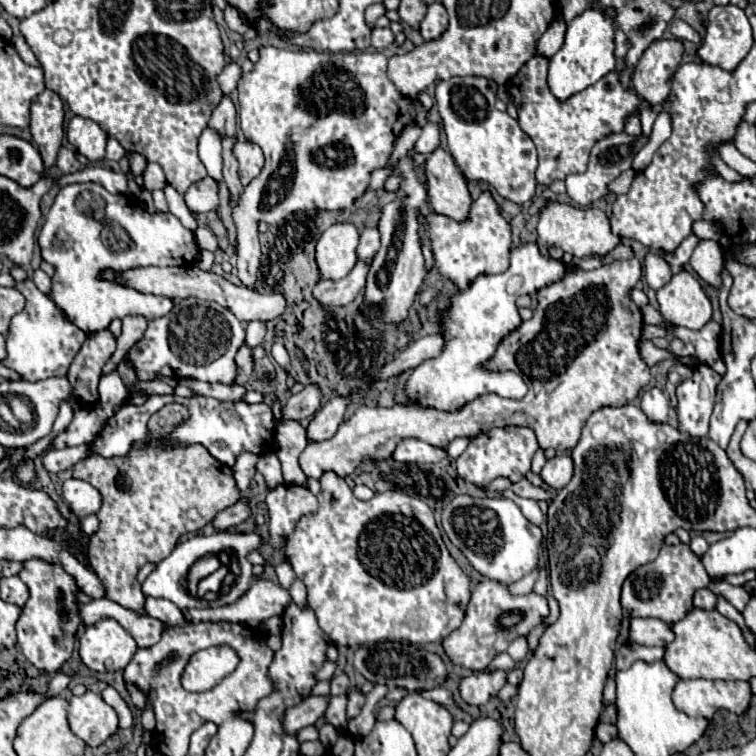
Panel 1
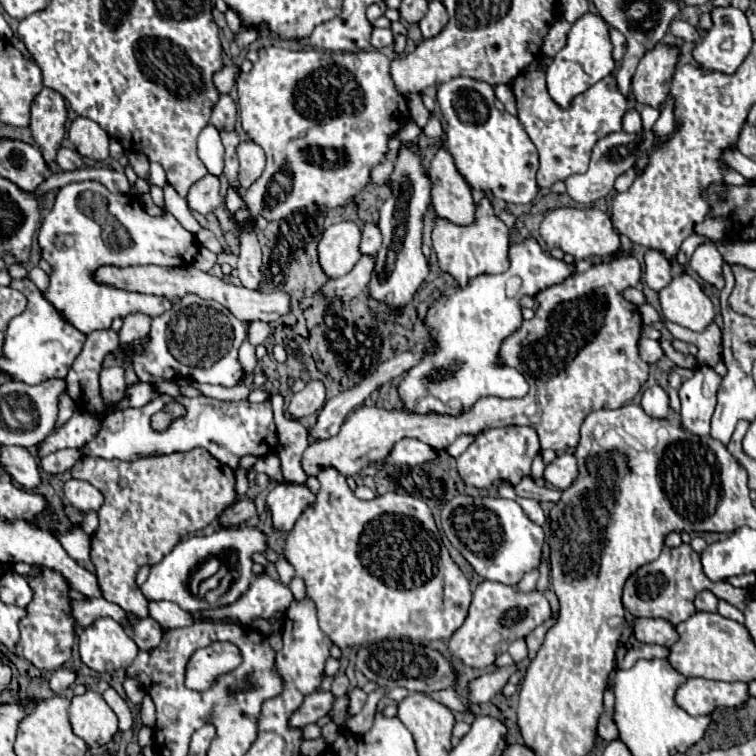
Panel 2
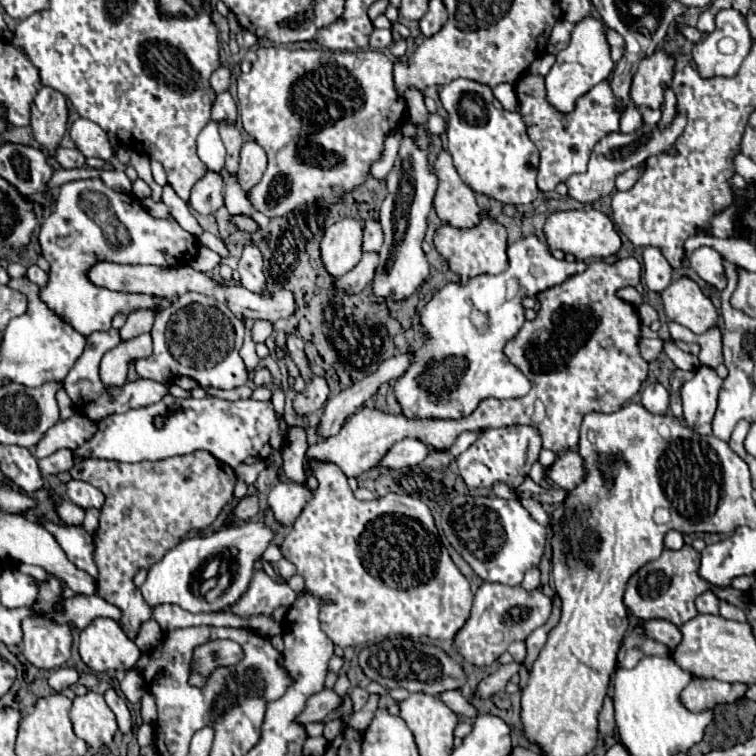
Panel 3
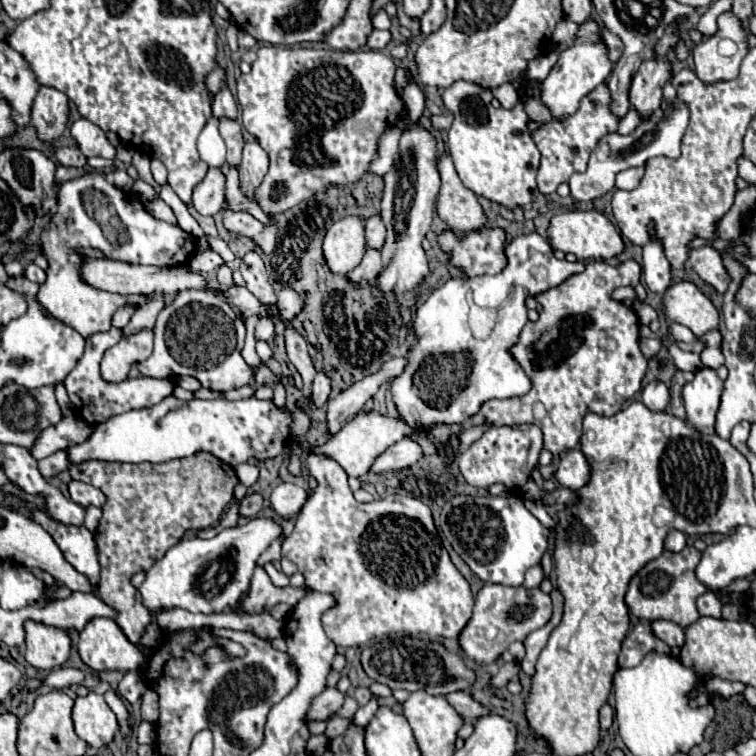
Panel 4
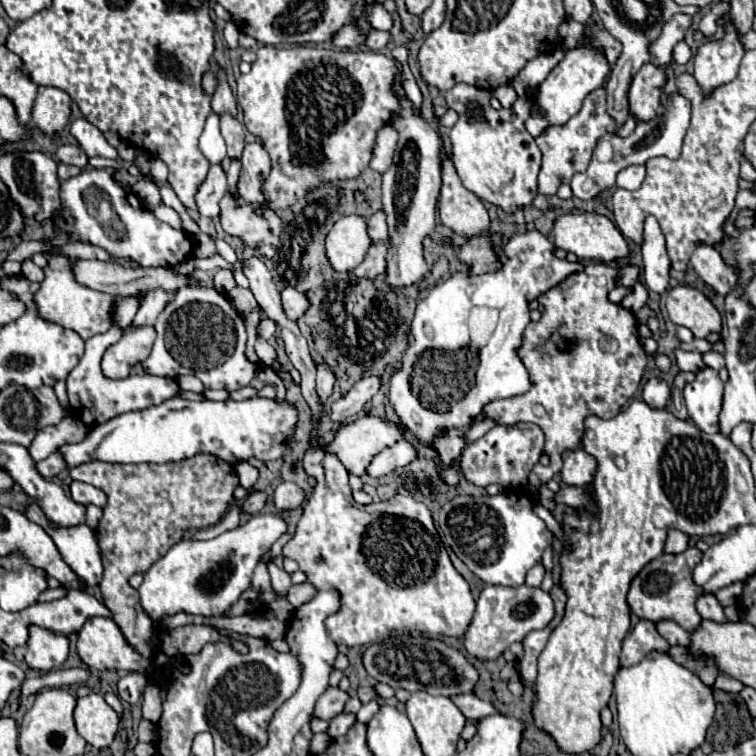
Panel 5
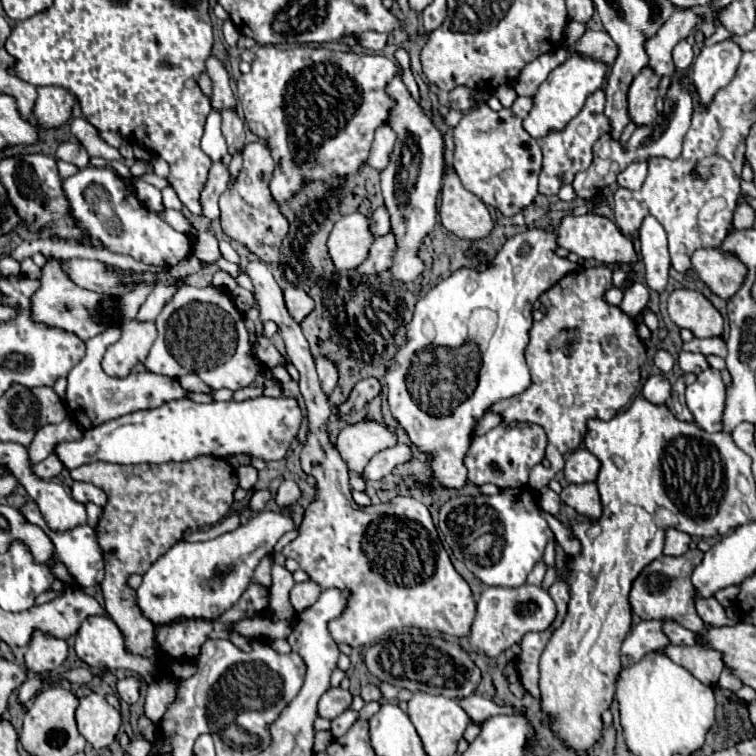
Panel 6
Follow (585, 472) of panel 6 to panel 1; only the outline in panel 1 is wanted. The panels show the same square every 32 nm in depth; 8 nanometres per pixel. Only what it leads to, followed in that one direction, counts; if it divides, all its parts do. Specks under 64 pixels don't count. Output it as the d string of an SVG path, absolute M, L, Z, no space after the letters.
M556 456L552 460L548 460L542 468L540 478L554 490L562 490L574 476L574 460L572 456Z

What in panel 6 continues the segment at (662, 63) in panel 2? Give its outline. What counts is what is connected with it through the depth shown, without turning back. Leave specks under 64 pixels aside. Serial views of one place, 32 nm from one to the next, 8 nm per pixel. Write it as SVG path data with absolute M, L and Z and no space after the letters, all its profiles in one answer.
M642 68L642 72L634 78L628 90L628 116L636 126L648 126L656 120L658 82L660 78L654 78L654 74L650 74L646 68Z

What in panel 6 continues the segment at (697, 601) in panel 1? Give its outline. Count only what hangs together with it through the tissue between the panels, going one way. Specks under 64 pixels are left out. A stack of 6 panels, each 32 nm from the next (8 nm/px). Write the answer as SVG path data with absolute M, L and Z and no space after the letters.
M706 598L702 602L696 602L696 612L704 620L704 624L708 624L708 626L722 628L722 626L734 626L736 624L736 620L730 620L726 616L724 608L718 604L716 598Z

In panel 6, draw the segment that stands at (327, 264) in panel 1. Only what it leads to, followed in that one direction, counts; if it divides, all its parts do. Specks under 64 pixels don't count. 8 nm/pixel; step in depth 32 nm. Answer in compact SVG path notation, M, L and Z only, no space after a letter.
M352 212L334 224L328 238L328 252L338 270L352 270L368 258L372 242L374 234L370 230L370 218Z

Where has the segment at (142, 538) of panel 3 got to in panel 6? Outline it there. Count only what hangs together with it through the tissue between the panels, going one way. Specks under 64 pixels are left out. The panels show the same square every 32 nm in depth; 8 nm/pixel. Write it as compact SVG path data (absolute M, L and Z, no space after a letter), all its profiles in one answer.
M202 456L190 462L168 462L154 466L92 462L74 468L70 476L72 480L90 482L102 488L108 496L106 512L96 526L96 536L106 562L106 576L102 580L106 612L118 624L126 650L130 654L152 658L156 654L154 624L142 618L142 612L134 606L136 592L126 586L126 580L130 574L144 574L162 554L166 554L170 546L180 542L186 528L208 528L226 518L234 502L232 494L238 488L236 470L222 458Z

